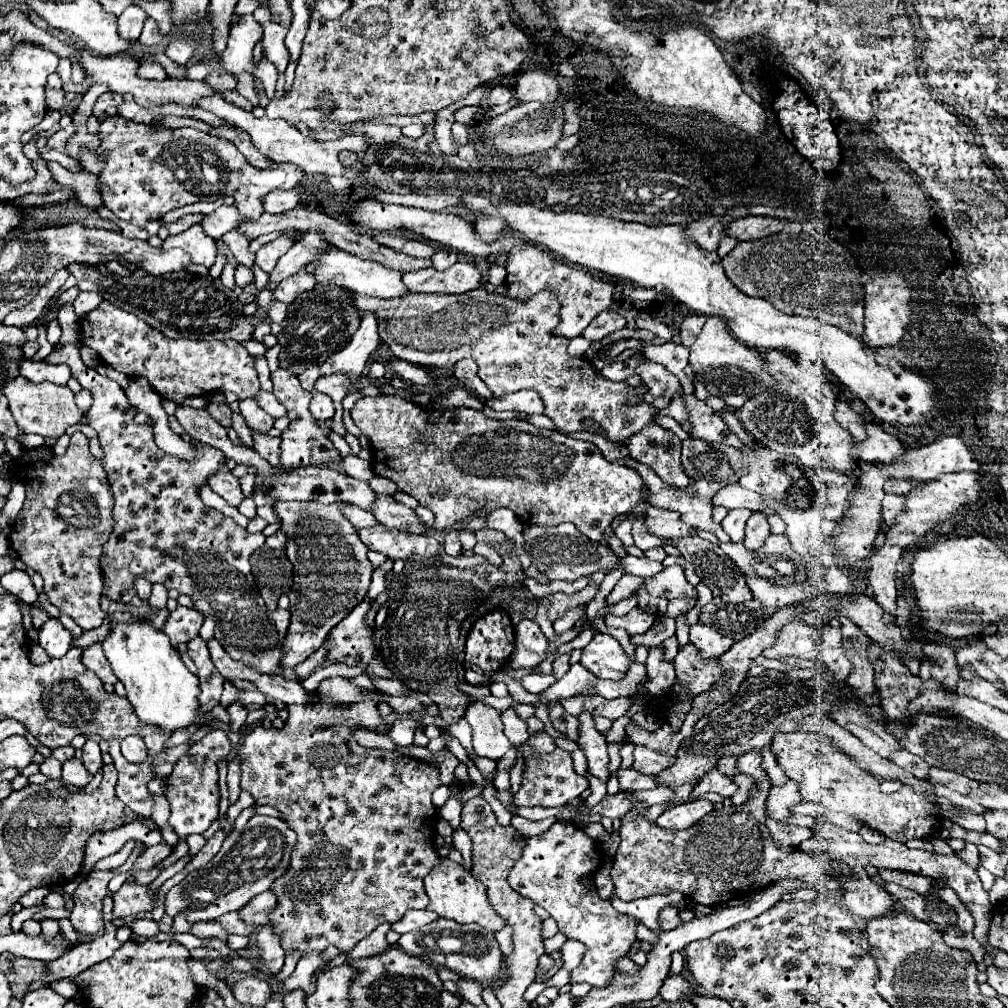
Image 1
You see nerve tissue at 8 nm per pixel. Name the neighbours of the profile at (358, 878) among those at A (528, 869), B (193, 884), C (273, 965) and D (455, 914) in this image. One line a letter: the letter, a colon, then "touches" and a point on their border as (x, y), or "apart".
A: apart
B: touches (291, 850)
C: touches (277, 938)
D: touches (423, 881)

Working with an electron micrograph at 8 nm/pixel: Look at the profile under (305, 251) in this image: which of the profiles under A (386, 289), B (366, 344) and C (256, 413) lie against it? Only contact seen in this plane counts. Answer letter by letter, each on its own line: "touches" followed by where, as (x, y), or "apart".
A: touches (315, 254)
B: apart
C: apart

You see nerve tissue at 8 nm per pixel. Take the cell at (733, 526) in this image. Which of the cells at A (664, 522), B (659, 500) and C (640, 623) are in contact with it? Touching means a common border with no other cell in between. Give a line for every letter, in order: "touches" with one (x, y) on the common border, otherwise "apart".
A: apart
B: touches (724, 531)
C: apart

